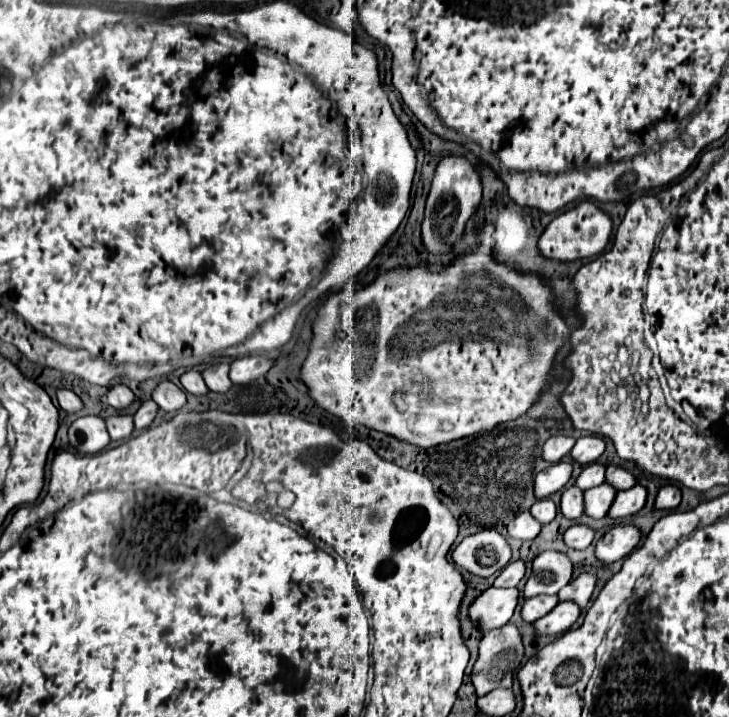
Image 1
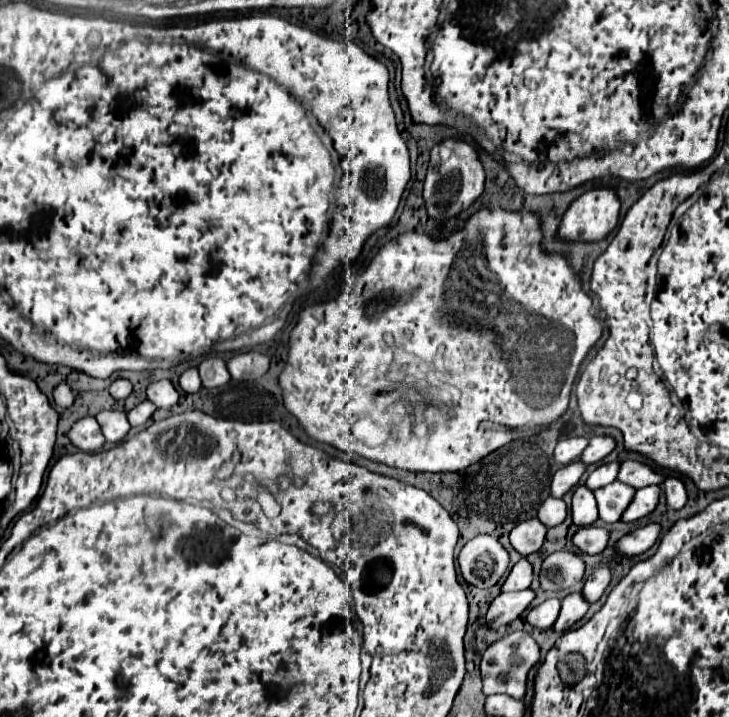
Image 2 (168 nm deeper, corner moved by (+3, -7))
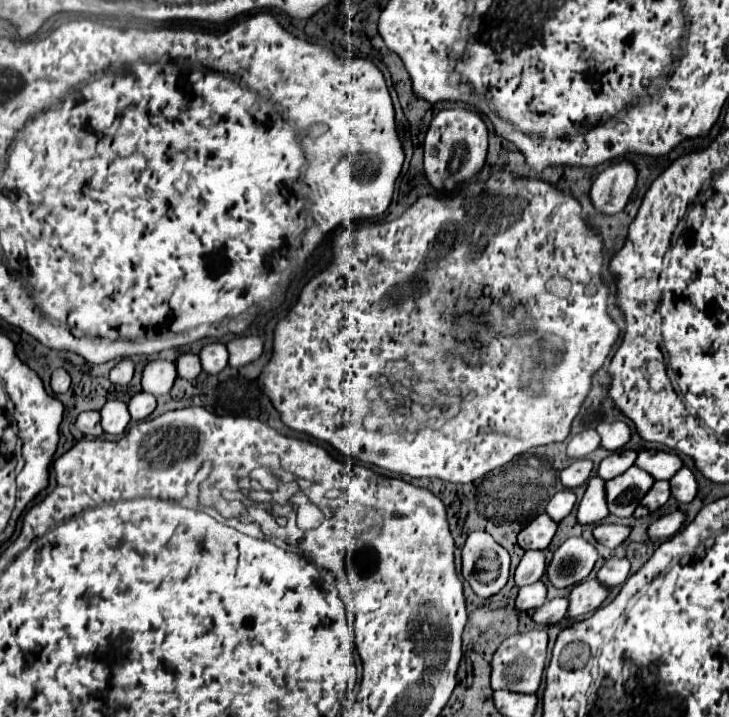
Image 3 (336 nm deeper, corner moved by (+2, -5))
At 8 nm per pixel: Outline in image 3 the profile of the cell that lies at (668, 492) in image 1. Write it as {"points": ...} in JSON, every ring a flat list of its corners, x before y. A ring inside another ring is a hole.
{"points":[[681,468,671,480,671,494,677,502,691,502,697,494,697,480,689,468]]}

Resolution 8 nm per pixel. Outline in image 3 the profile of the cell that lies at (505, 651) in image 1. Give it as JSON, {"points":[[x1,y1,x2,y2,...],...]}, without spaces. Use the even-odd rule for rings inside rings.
{"points":[[529,630,529,632,517,632,515,636,509,636,507,640,503,640,503,644,497,648,491,660,491,688,493,690,507,688,511,692,535,694,541,682,545,656,547,656,547,632,545,630]]}

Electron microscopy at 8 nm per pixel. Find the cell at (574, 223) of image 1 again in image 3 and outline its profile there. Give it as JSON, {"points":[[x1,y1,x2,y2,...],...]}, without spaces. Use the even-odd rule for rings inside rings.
{"points":[[621,162,605,168,597,176,589,192,595,210,607,216,621,212,629,200,629,194,635,188,635,178,637,178,637,170,629,162]]}

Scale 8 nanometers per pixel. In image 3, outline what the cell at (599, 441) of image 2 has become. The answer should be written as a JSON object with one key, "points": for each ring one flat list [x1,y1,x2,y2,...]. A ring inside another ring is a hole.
{"points":[[613,422,613,424,599,424,597,426,597,432,601,436,601,448,605,450,619,450,621,446,627,444,631,432,629,432,629,426,625,422]]}

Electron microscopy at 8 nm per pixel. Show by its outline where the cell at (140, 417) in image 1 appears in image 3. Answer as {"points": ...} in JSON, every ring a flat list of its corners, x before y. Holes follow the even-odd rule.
{"points":[[147,392,135,394,129,402,129,414,131,414,133,422,145,420,153,410,155,410,155,396,151,396]]}

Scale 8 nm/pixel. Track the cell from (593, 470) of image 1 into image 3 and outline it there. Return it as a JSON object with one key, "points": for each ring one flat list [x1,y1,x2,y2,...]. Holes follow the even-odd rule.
{"points":[[621,450,621,452,615,452,611,456,607,456,601,464,599,464,599,470,597,474,603,478,603,480,609,480,613,478,615,474,623,474,627,468,633,466,637,458,637,452,635,450]]}

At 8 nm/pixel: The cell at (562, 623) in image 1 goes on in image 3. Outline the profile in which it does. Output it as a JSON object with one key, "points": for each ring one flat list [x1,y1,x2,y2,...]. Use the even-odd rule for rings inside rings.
{"points":[[587,578,583,580,583,584,577,584,571,594,569,594,569,616,585,616,595,612,603,600,607,598,609,588,605,588,601,582,597,582,595,578]]}

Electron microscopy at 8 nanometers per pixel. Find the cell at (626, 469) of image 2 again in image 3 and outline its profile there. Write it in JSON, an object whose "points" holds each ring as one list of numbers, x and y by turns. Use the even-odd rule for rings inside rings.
{"points":[[641,450,637,454,635,466,643,468,655,480,669,480,683,466,683,462,671,450]]}

